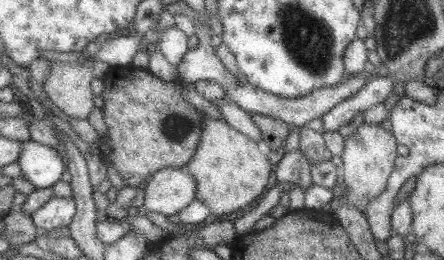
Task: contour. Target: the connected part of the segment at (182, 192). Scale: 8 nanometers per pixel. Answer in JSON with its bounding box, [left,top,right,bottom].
[142,167,195,214]

